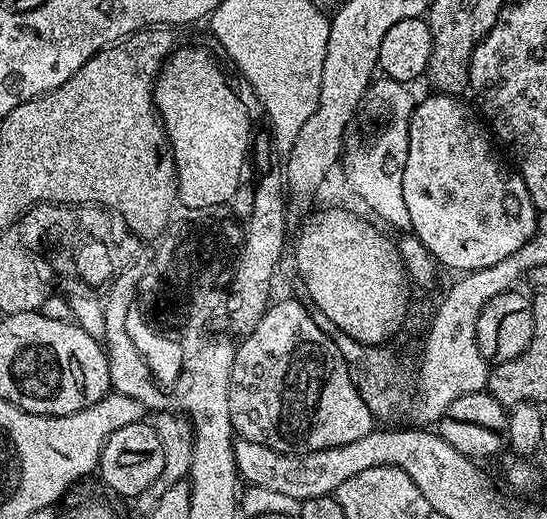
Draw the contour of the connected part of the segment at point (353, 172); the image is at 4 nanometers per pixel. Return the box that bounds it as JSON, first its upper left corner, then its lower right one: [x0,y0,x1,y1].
[346,78,417,229]

